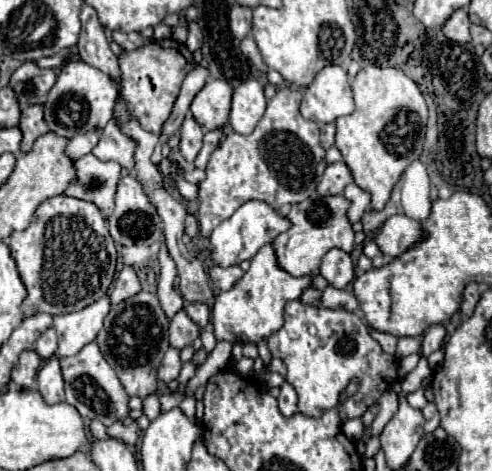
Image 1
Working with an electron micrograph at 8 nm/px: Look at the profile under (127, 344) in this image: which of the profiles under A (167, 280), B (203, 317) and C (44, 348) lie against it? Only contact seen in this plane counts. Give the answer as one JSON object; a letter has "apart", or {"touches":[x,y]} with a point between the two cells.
{"A":{"touches":[162,307]},"B":"apart","C":"apart"}

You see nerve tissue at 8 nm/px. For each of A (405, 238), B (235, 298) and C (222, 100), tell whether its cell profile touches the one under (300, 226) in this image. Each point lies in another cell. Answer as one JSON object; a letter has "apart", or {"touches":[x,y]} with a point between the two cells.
{"A":"apart","B":{"touches":[284,269]},"C":"apart"}

